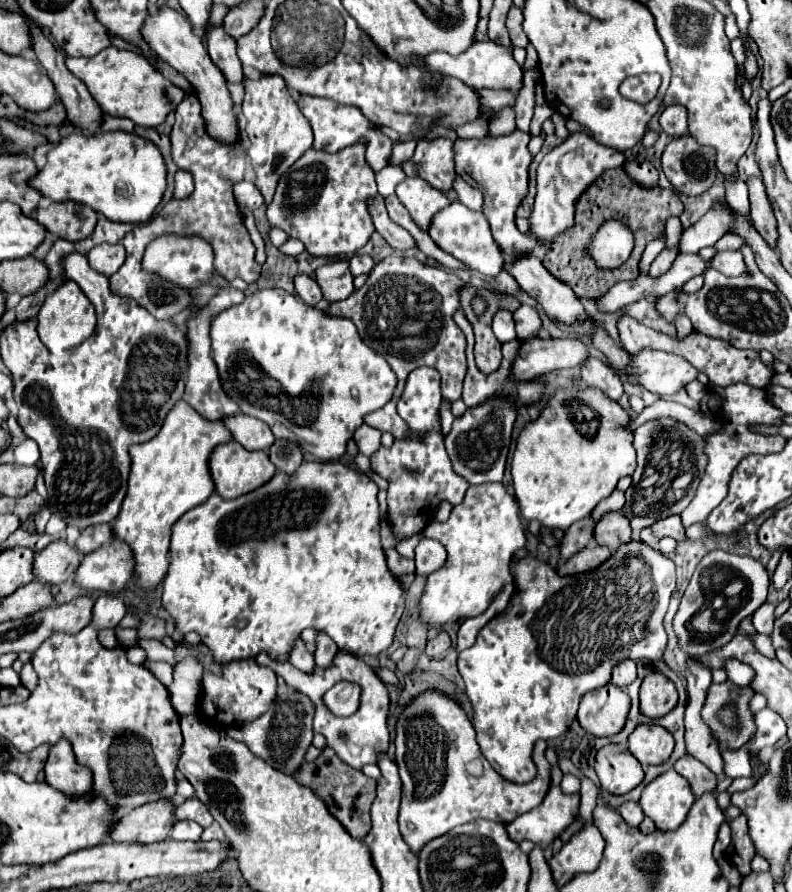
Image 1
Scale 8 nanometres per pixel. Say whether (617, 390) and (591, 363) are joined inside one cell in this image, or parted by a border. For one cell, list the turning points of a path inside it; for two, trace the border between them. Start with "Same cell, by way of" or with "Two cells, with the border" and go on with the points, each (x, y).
Same cell, by way of (609, 378)

